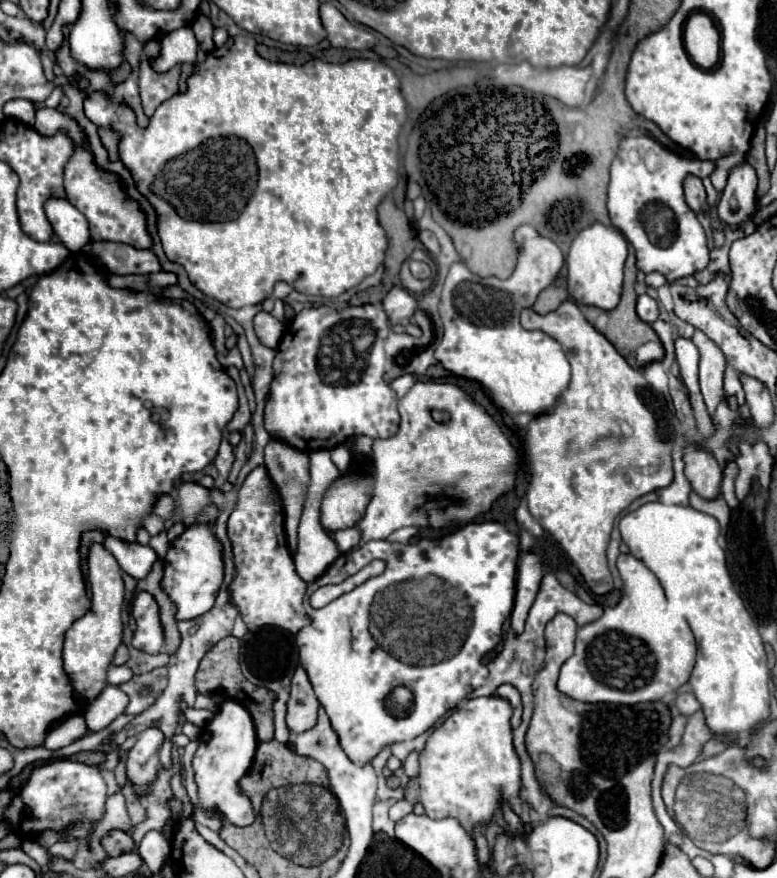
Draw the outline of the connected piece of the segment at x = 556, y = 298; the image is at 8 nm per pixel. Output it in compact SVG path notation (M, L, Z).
M563 286L545 288L545 290L541 292L541 296L537 298L537 302L533 304L533 310L535 310L537 314L549 314L549 312L557 310L557 306L559 306L561 302L565 302L567 298L569 298L569 294L567 294L567 290L565 290Z

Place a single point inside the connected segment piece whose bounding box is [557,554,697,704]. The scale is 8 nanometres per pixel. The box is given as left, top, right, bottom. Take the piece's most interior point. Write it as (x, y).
(635, 652)

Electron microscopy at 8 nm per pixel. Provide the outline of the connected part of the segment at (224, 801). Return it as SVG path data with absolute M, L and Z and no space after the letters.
M225 700L215 718L201 730L199 748L193 758L195 780L199 784L199 802L203 808L217 810L235 826L249 826L253 822L253 808L247 796L241 796L239 780L249 772L257 750L257 734L249 712L235 700Z

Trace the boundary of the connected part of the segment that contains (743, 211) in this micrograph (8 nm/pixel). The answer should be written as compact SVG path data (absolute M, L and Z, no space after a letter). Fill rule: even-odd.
M741 162L729 170L727 184L721 194L721 202L717 206L719 218L727 222L731 228L743 226L747 218L755 212L755 190L757 190L757 174L749 162Z

